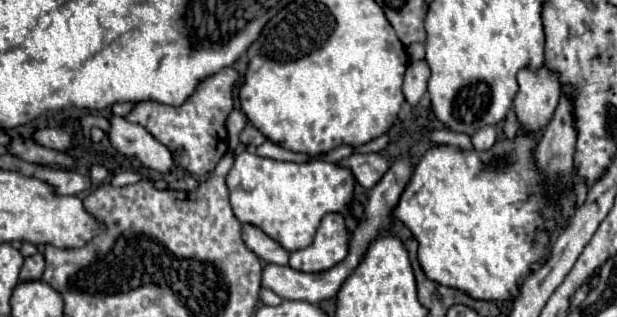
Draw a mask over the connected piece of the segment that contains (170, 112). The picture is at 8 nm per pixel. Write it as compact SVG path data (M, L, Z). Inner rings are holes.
M226 67L204 79L194 95L188 97L180 107L162 105L156 101L136 103L136 107L126 115L126 121L142 125L156 141L168 147L172 153L174 165L172 171L186 171L190 175L212 173L216 163L228 151L228 133L226 133L226 115L234 109L232 87L238 79L238 73L232 67Z

